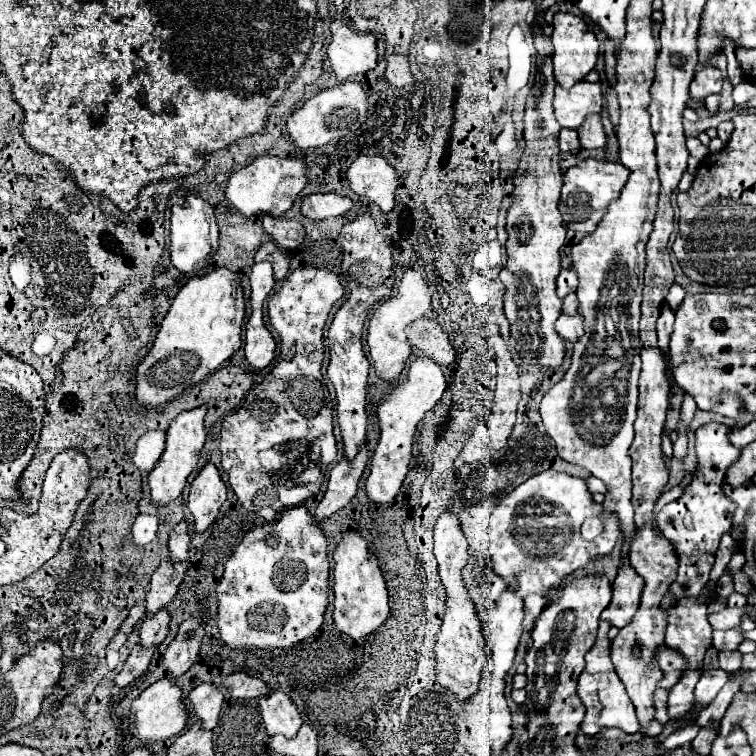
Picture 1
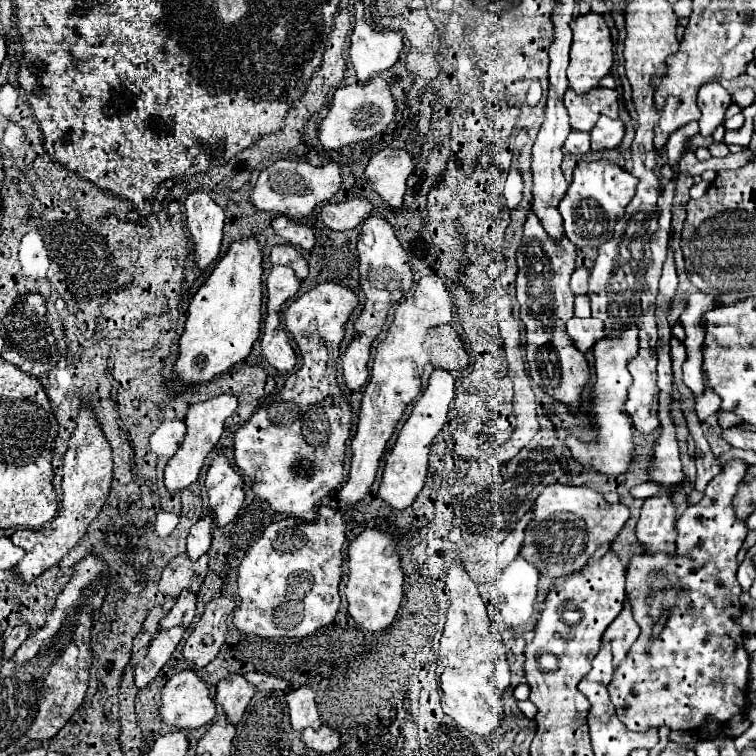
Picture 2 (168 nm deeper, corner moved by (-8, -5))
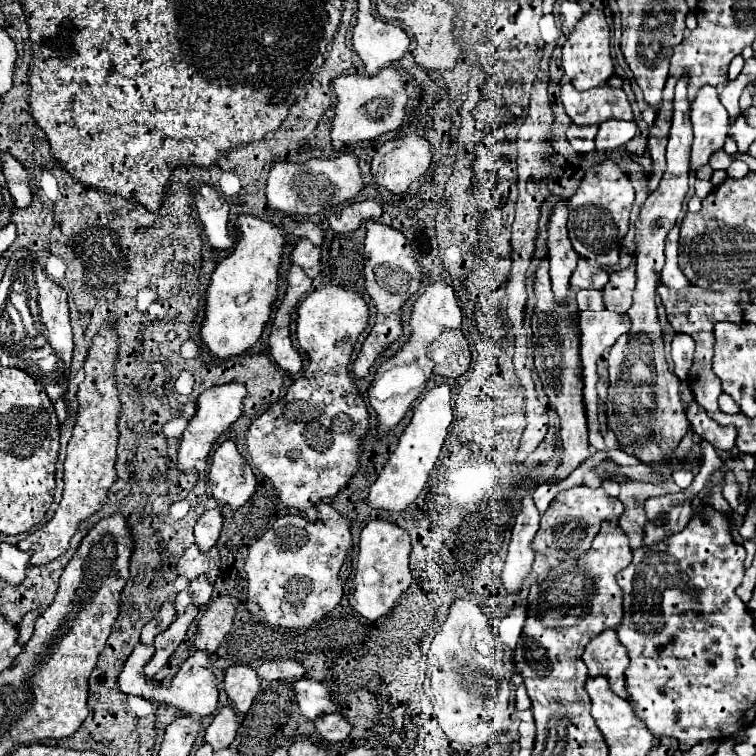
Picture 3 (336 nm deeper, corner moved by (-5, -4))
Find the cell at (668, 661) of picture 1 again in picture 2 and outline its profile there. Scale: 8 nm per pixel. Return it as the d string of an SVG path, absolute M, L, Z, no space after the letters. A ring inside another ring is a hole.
M735 459L725 463L723 473L711 479L703 499L697 505L685 509L677 519L675 531L675 555L665 553L641 553L631 557L627 569L625 595L633 609L633 619L641 627L639 639L629 649L629 657L615 671L609 685L609 697L617 709L617 717L631 731L647 731L651 727L669 727L671 731L701 731L709 721L727 725L735 715L743 715L749 709L747 683L749 683L749 653L743 647L745 629L739 625L741 617L741 585L737 583L737 553L747 537L747 527L737 519L733 499L739 483L745 477L745 463ZM663 609L671 609L663 631L657 635L657 643L651 641L651 631L661 617Z

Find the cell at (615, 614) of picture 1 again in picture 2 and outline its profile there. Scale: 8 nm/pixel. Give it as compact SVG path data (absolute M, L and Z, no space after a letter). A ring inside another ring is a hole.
M626 599L621 613L607 627L601 639L603 643L609 643L613 647L613 667L615 669L621 665L621 661L625 659L627 651L637 641L637 637L639 637L639 629L637 629L637 623L633 621L631 604Z

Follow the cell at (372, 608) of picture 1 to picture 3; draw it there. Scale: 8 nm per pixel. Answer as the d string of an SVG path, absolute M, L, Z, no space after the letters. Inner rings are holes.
M372 520L360 532L360 554L358 554L358 568L352 582L350 592L350 606L364 616L366 620L378 620L390 612L394 602L402 596L412 582L409 568L410 536L406 530L398 528L386 520Z

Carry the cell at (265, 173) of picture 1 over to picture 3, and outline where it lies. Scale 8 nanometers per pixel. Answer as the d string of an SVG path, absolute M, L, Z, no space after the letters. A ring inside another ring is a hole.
M342 154L338 158L310 160L308 164L290 164L276 162L266 180L266 198L268 206L280 212L286 212L294 218L306 218L316 212L326 212L336 206L348 204L362 188L360 168L354 154Z

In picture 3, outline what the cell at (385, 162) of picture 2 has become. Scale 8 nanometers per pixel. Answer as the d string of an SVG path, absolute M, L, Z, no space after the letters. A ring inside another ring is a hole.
M404 136L378 148L370 172L378 186L384 186L392 194L402 194L412 180L428 170L430 160L430 144L424 138Z

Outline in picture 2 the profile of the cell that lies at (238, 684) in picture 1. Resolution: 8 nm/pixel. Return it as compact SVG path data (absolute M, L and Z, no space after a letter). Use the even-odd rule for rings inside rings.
M253 671L253 673L247 673L245 675L249 679L249 683L253 683L259 691L289 691L289 681L281 679L281 677L275 677L271 673L259 673L259 671Z

